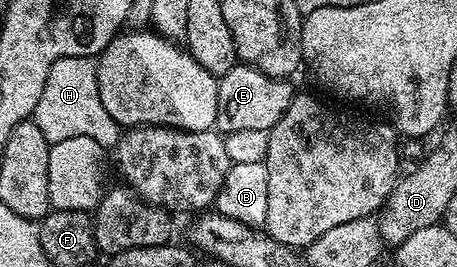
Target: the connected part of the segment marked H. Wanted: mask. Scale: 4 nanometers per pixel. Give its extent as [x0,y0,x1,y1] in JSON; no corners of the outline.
[33,58,121,148]

